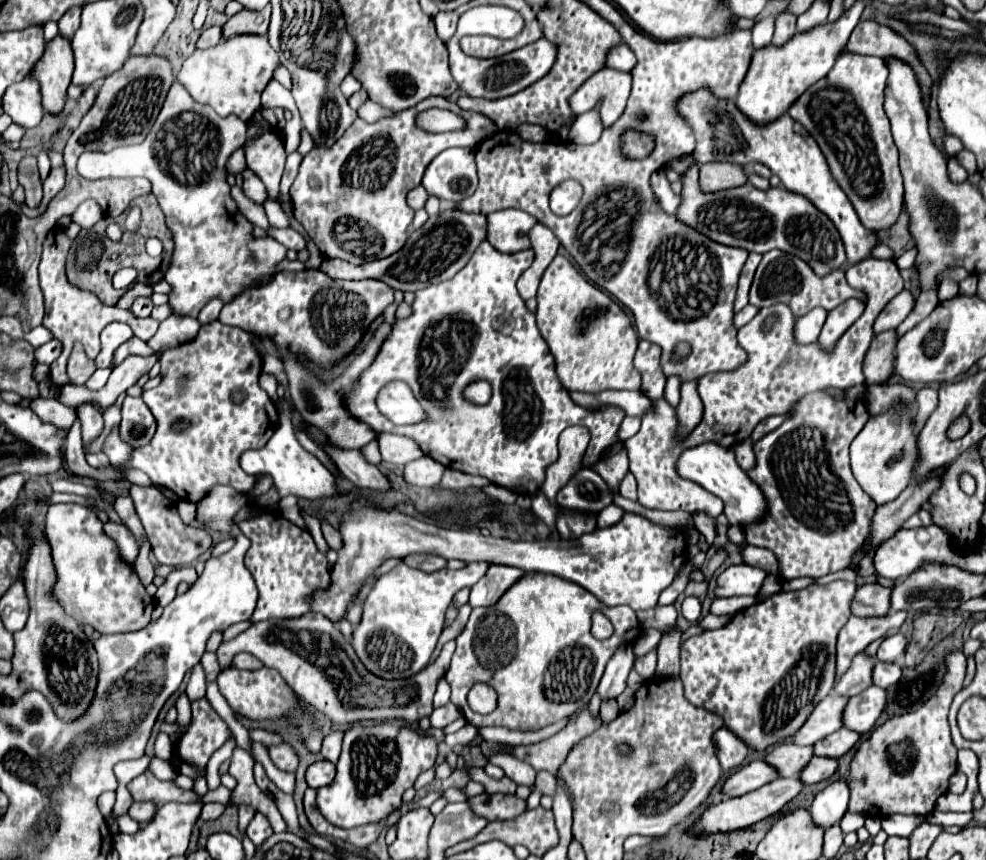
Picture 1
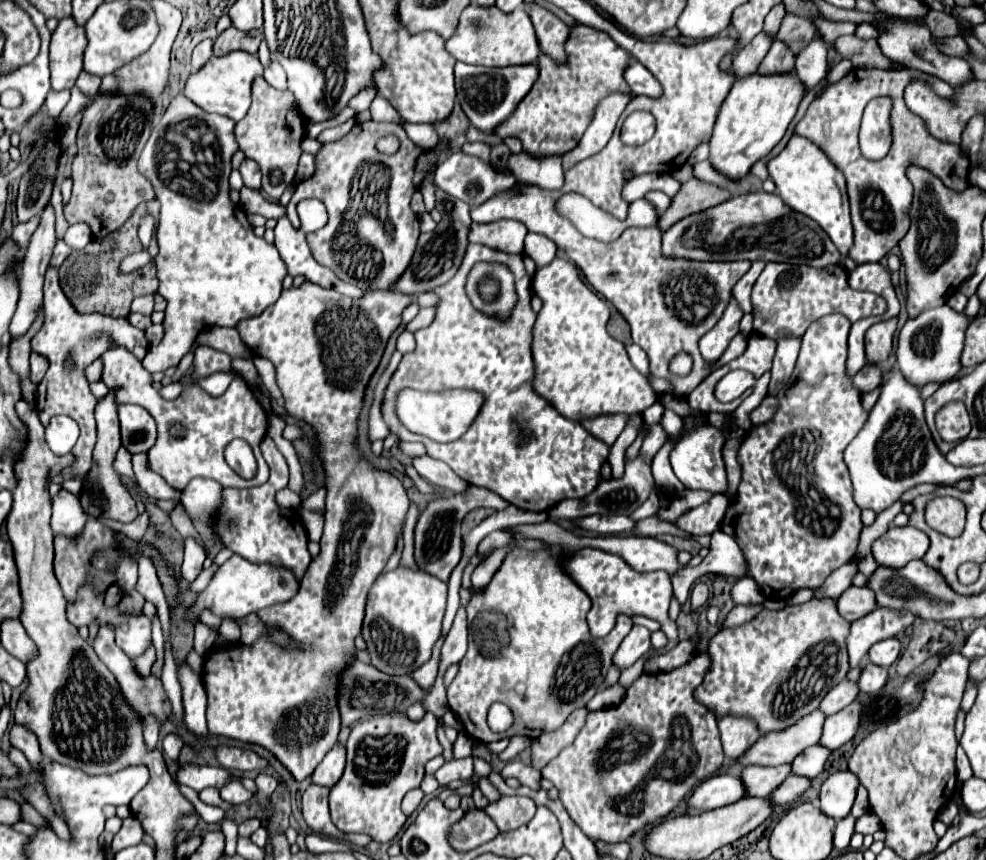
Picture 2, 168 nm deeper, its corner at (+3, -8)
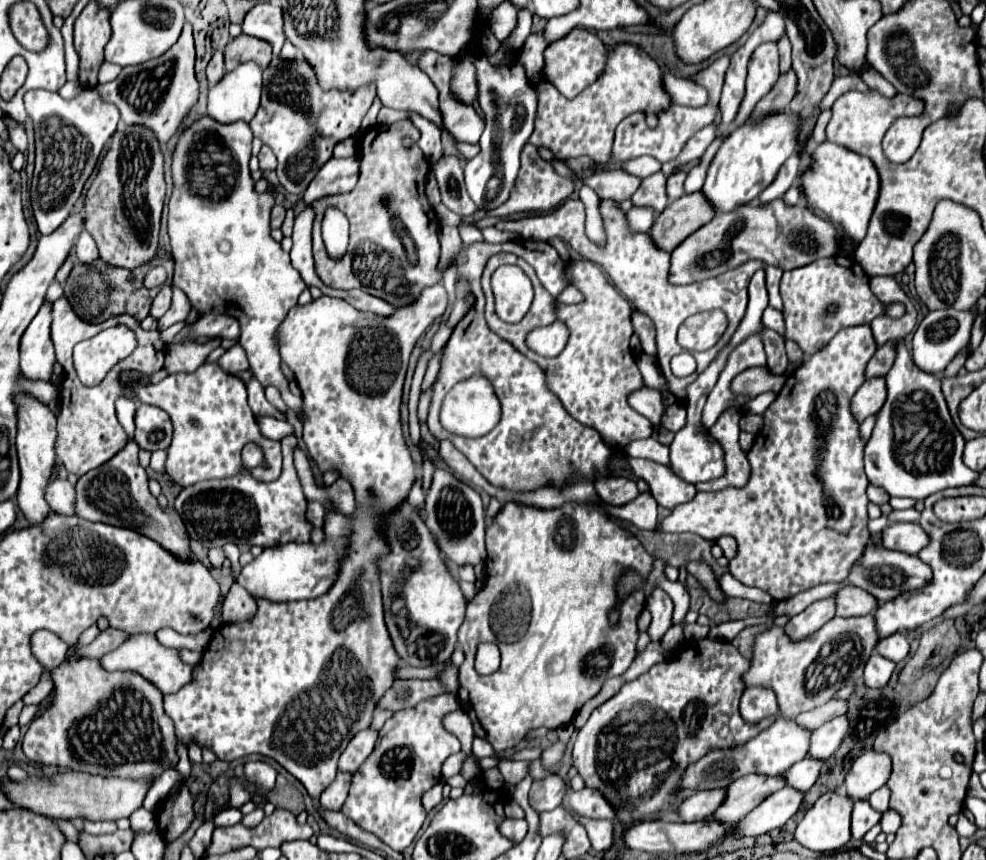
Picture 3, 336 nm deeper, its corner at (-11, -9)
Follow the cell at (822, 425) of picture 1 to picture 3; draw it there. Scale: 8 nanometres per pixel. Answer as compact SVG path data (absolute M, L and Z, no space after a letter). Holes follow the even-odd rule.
M860 324L860 326L848 326L848 328L842 328L822 350L818 350L816 354L812 354L810 358L804 360L804 364L792 372L786 380L786 384L782 386L778 398L772 402L772 406L764 412L764 428L756 434L754 438L754 446L750 448L748 452L748 460L750 460L750 466L752 466L752 474L750 474L750 482L740 488L740 490L720 490L720 492L698 492L690 502L684 502L684 504L678 504L662 522L658 522L656 526L656 532L674 532L674 534L680 534L680 532L692 532L692 534L698 534L706 540L718 540L722 534L730 534L736 538L738 542L738 554L736 558L730 562L730 574L740 580L744 586L756 586L764 592L768 592L776 602L780 600L786 600L786 598L792 598L800 592L806 592L818 584L824 584L824 582L842 582L848 578L852 566L858 562L858 558L864 554L866 550L866 544L870 540L870 532L868 532L868 496L866 496L866 488L868 488L868 480L866 480L866 474L864 474L864 466L862 466L862 452L864 452L864 440L860 436L860 424L858 420L854 418L854 414L850 412L850 402L852 402L852 396L856 394L856 390L864 384L866 380L866 364L868 360L872 358L872 354L876 352L876 344L874 344L874 338L872 338L872 330L868 324ZM816 402L822 402L822 410L826 408L826 422L822 424L820 416L818 416L818 408L816 408Z

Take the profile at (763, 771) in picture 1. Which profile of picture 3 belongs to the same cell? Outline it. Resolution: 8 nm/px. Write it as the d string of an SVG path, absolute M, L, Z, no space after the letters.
M716 788L716 790L700 790L686 798L678 806L678 814L684 822L696 822L710 818L726 800L726 788Z

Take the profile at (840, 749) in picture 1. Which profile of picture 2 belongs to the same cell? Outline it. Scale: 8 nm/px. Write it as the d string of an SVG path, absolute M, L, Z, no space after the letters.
M812 745L812 747L804 749L804 753L796 755L796 761L790 763L792 773L814 779L824 769L824 763L828 761L828 757L830 757L830 749L826 749L822 745Z

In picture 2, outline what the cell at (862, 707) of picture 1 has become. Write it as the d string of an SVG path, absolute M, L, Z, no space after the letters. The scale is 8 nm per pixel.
M854 701L852 705L844 707L840 713L826 717L818 745L824 745L826 749L834 751L856 735L858 725L860 725L860 703Z

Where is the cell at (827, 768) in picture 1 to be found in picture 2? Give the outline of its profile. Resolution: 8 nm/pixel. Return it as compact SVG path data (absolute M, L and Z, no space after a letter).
M788 775L784 779L784 783L780 785L780 789L776 789L770 797L772 805L786 805L786 803L794 803L806 789L810 787L810 779L800 777L800 775Z

